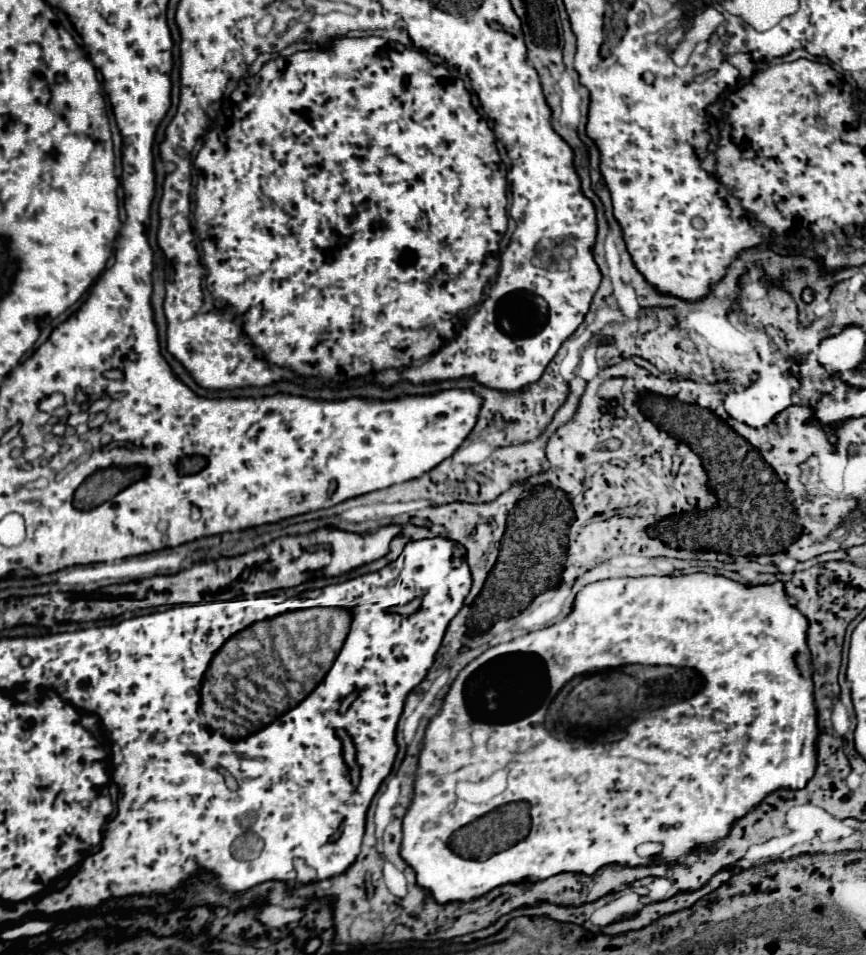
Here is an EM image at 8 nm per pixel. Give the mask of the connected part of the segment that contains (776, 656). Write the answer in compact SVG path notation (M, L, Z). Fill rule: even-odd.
M707 572L681 574L681 576L639 576L639 578L627 576L627 578L609 578L609 580L587 584L585 588L577 592L571 612L561 622L555 622L549 628L541 628L537 632L513 638L509 642L493 646L491 650L485 650L481 656L471 660L459 672L459 676L453 680L449 692L443 698L441 710L437 712L435 718L429 720L425 728L425 738L419 752L419 766L417 766L415 784L413 784L415 796L403 818L403 842L401 842L401 858L413 868L417 876L417 886L429 890L435 902L439 904L469 902L469 900L481 898L483 894L503 884L541 882L561 872L591 876L607 864L645 866L645 860L639 858L635 852L635 848L643 842L663 844L661 864L667 864L667 866L675 866L683 856L687 856L693 850L695 852L715 850L715 846L723 838L727 838L727 834L731 832L731 826L739 818L755 810L765 800L765 796L781 788L801 790L815 774L815 766L817 766L815 742L819 736L819 728L817 728L817 710L813 700L813 678L811 678L813 666L811 666L811 660L809 660L811 654L807 648L807 628L809 628L807 618L795 606L789 604L781 582L747 586L747 584L729 580L725 576L715 576ZM627 664L643 664L643 666L671 664L677 668L691 668L703 674L705 688L703 692L695 694L689 700L677 702L675 706L645 710L645 713L640 714L628 726L625 738L615 742L597 742L579 738L579 746L573 746L567 740L557 740L545 730L543 718L547 714L549 704L573 676L581 676L581 674L605 670L605 668L619 668ZM501 768L509 772L509 788L503 794L489 800L487 804L471 804L455 796L457 782L461 780L477 782Z

